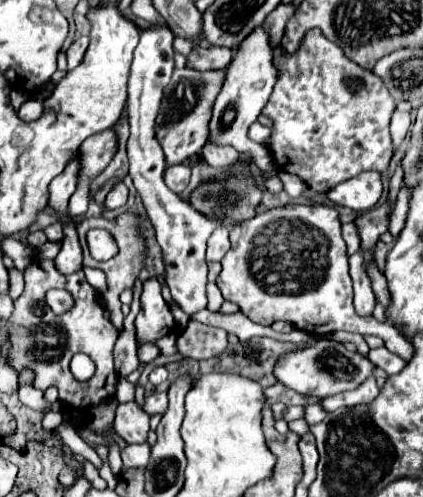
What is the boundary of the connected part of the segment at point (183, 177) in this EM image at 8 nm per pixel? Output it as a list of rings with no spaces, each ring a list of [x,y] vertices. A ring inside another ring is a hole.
[[[177,164],[165,170],[165,184],[179,194],[189,184],[189,176],[191,176],[191,168],[187,164]]]

